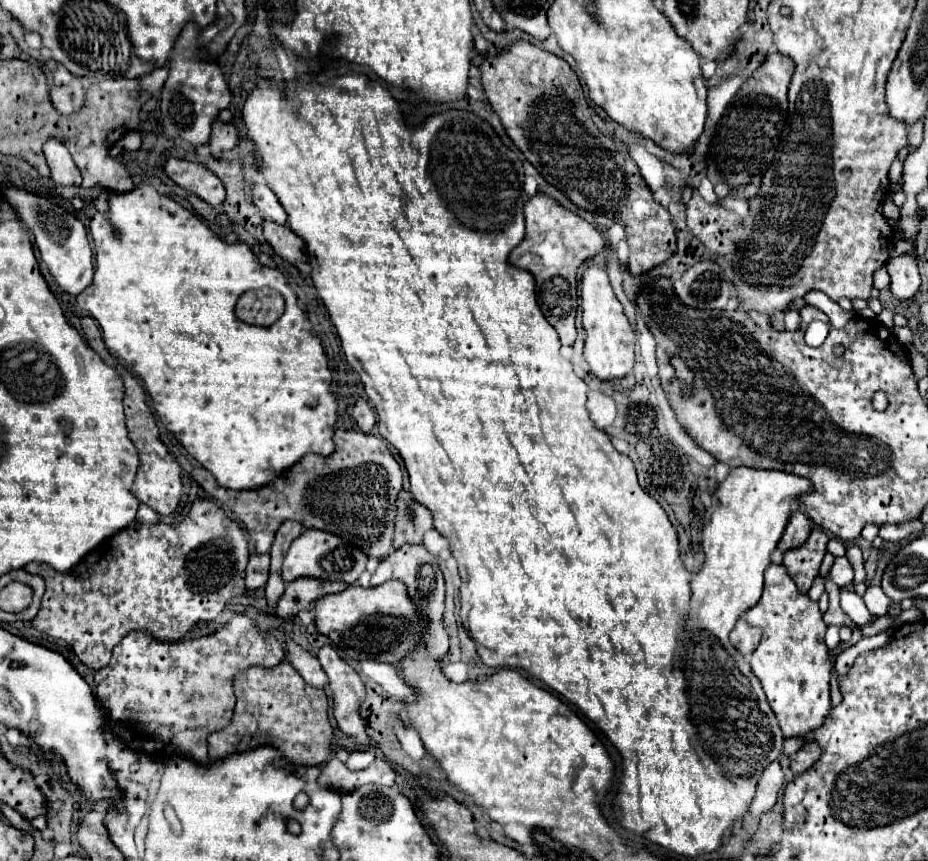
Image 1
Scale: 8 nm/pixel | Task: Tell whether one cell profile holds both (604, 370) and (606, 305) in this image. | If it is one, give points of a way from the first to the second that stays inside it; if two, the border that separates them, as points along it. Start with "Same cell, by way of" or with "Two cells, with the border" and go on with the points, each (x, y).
Same cell, by way of (599, 350)

